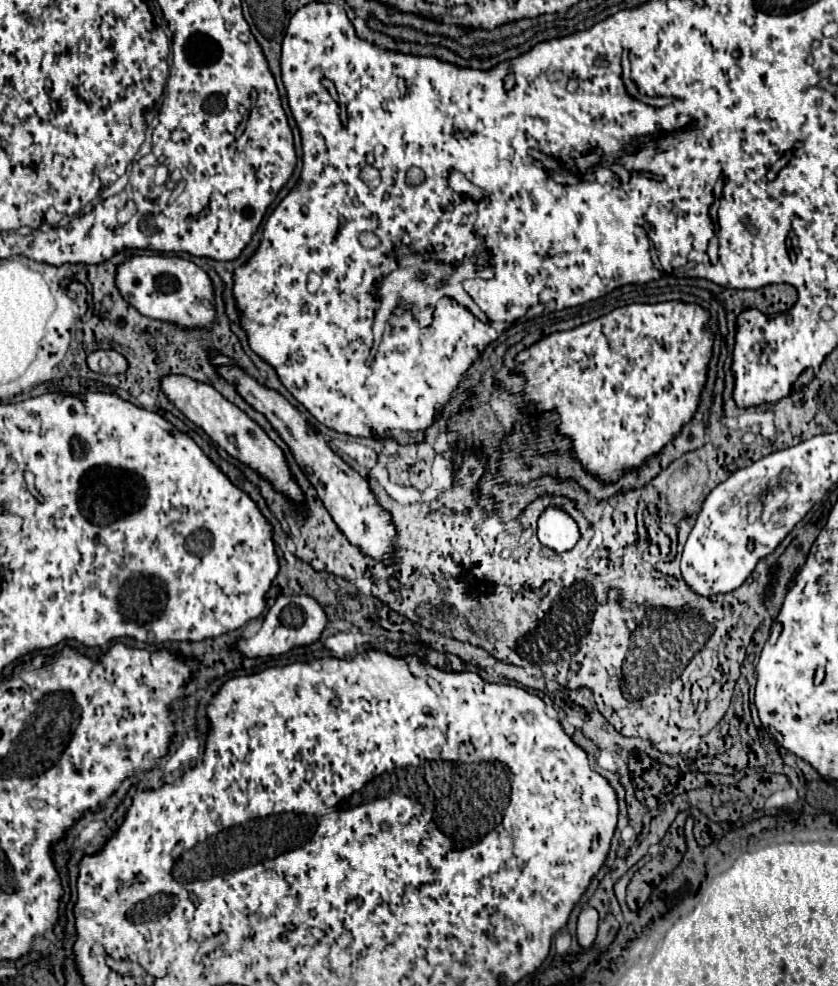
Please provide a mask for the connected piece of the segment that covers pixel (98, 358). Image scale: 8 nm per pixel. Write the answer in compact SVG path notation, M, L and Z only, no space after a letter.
M95 350L89 354L87 364L93 372L109 374L109 376L111 374L123 374L125 368L129 368L127 360L115 350Z

